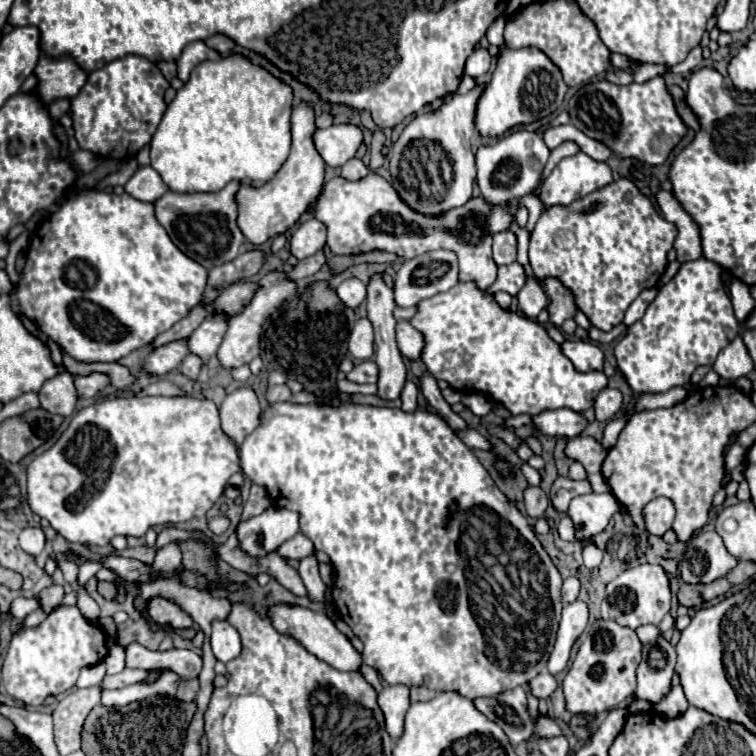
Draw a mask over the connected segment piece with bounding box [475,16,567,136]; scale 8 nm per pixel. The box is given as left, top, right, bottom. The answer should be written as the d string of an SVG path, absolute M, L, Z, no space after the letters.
M501 16L486 32L487 40L491 45L497 45L501 56L498 57L497 68L491 76L489 86L479 98L477 112L475 112L477 130L485 136L499 136L517 124L529 124L553 114L555 110L561 108L567 92L567 84L563 82L559 68L549 60L549 56L543 50L533 46L507 50L503 39L505 24L506 17Z

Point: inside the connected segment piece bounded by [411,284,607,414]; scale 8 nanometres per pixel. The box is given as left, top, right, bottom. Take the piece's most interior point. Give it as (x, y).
(472, 343)

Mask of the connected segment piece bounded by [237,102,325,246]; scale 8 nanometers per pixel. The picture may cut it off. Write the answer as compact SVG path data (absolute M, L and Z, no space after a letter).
M301 102L291 116L291 136L293 146L291 154L285 160L285 164L279 168L279 172L265 182L263 186L251 186L241 184L237 192L237 204L239 204L239 228L243 228L243 234L249 242L255 246L261 246L267 238L275 234L287 232L299 216L309 208L309 204L315 200L315 196L323 188L325 178L325 160L317 152L313 144L313 134L317 132L315 126L315 110L309 102Z

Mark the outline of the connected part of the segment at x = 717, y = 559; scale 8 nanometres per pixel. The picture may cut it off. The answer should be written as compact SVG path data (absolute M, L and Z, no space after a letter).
M701 530L689 542L685 558L679 566L683 582L709 584L729 570L733 570L737 558L731 556L715 530Z

